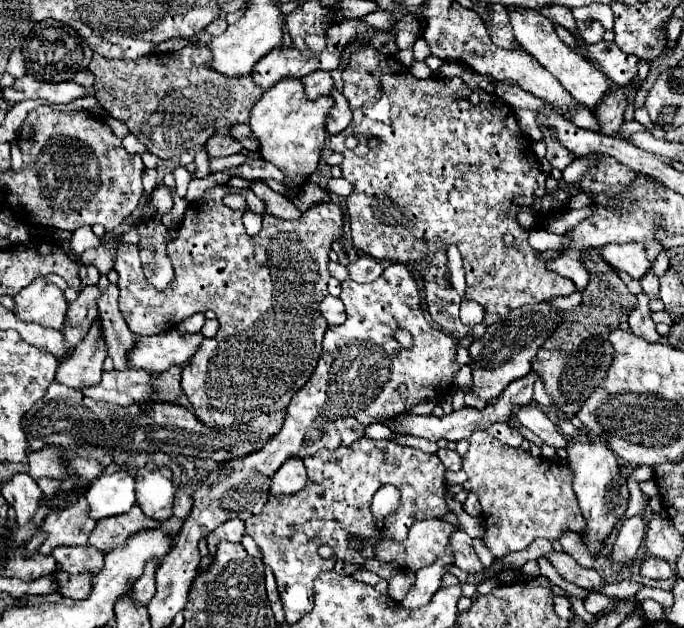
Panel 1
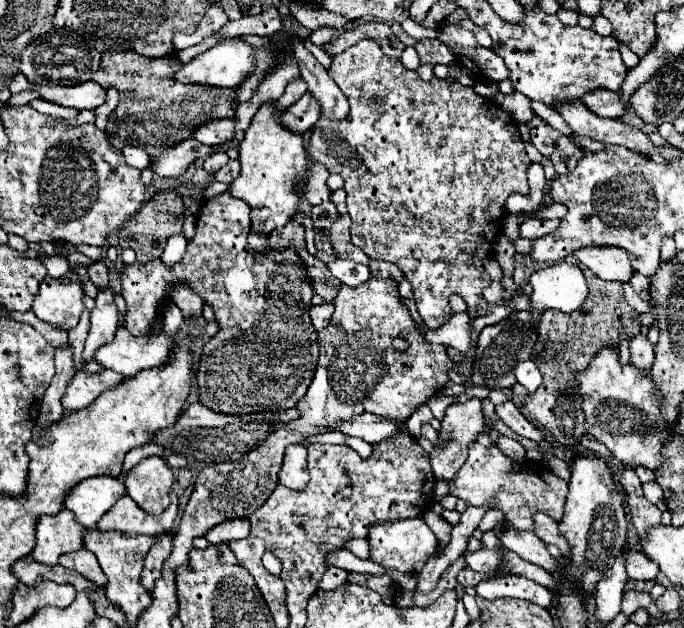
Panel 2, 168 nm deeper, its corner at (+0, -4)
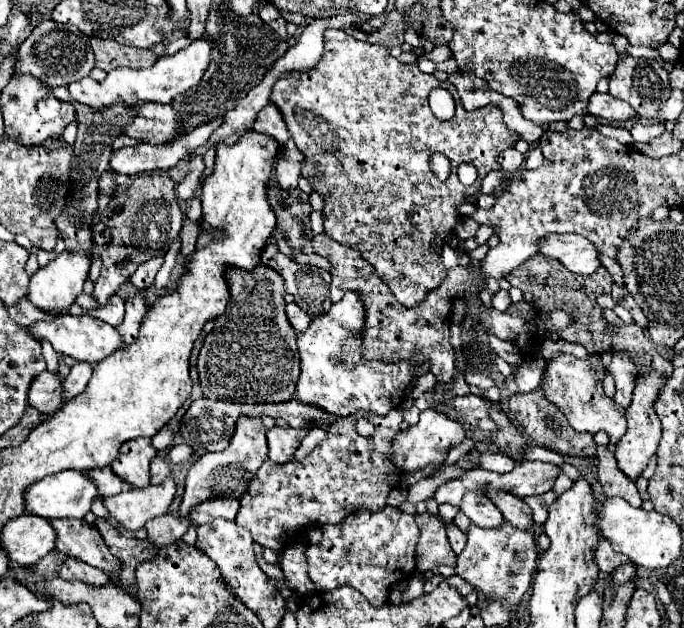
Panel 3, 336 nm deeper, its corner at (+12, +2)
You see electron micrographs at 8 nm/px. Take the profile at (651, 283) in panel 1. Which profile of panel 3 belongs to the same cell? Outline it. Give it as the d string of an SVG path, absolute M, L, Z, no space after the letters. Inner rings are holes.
M600 255L600 263L606 267L606 271L614 277L614 283L616 285L622 285L622 271L620 271L620 265L616 263L616 259L610 259L608 255Z

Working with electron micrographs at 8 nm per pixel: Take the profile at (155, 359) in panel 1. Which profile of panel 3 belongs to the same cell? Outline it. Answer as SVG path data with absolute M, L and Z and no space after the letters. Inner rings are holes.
M62 313L62 315L56 315L52 321L38 321L38 323L30 325L28 331L38 341L50 341L50 345L54 347L54 351L58 355L70 355L76 361L88 361L90 365L96 365L102 359L106 359L108 355L112 355L116 349L126 347L122 343L122 337L118 335L118 331L112 325L108 325L100 319L94 319L90 315L74 317L70 313Z

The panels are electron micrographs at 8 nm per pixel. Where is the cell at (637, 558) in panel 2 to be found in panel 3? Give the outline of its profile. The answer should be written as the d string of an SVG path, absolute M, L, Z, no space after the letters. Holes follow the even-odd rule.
M600 539L600 541L598 541L598 547L594 549L594 563L598 565L598 569L600 569L602 573L612 573L618 565L628 563L628 559L626 559L624 555L616 553L616 551L608 545L608 541Z

